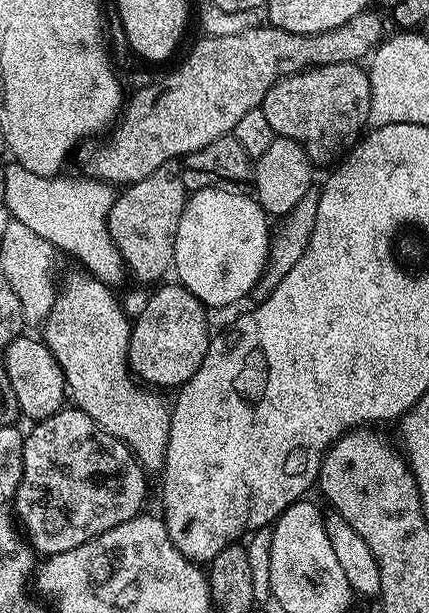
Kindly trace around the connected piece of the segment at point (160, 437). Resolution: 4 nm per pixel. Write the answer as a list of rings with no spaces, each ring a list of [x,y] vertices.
[[[82,275],[79,281],[74,281],[67,287],[66,293],[61,292],[55,298],[49,316],[44,319],[46,325],[44,340],[52,351],[56,363],[60,363],[66,388],[72,394],[73,404],[91,417],[101,429],[108,431],[108,435],[123,441],[143,470],[162,471],[166,466],[171,406],[167,402],[165,405],[157,397],[159,396],[157,392],[147,391],[132,380],[128,364],[132,321],[129,316],[126,318],[126,313],[122,310],[121,303],[114,298],[114,293],[115,290],[104,282]]]

